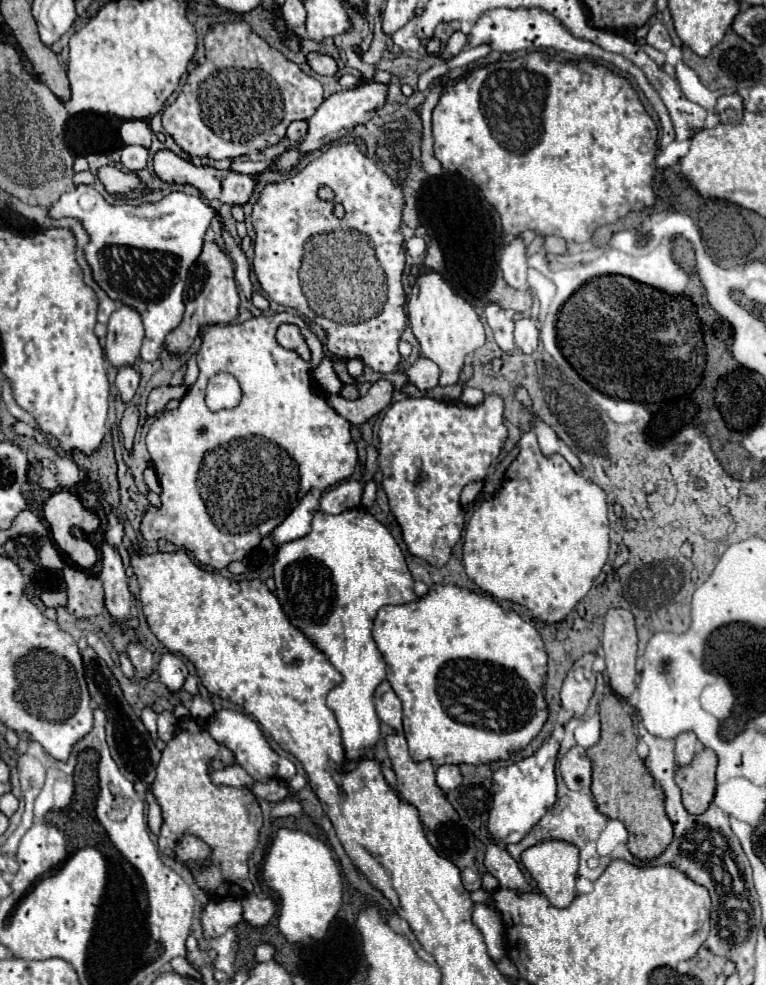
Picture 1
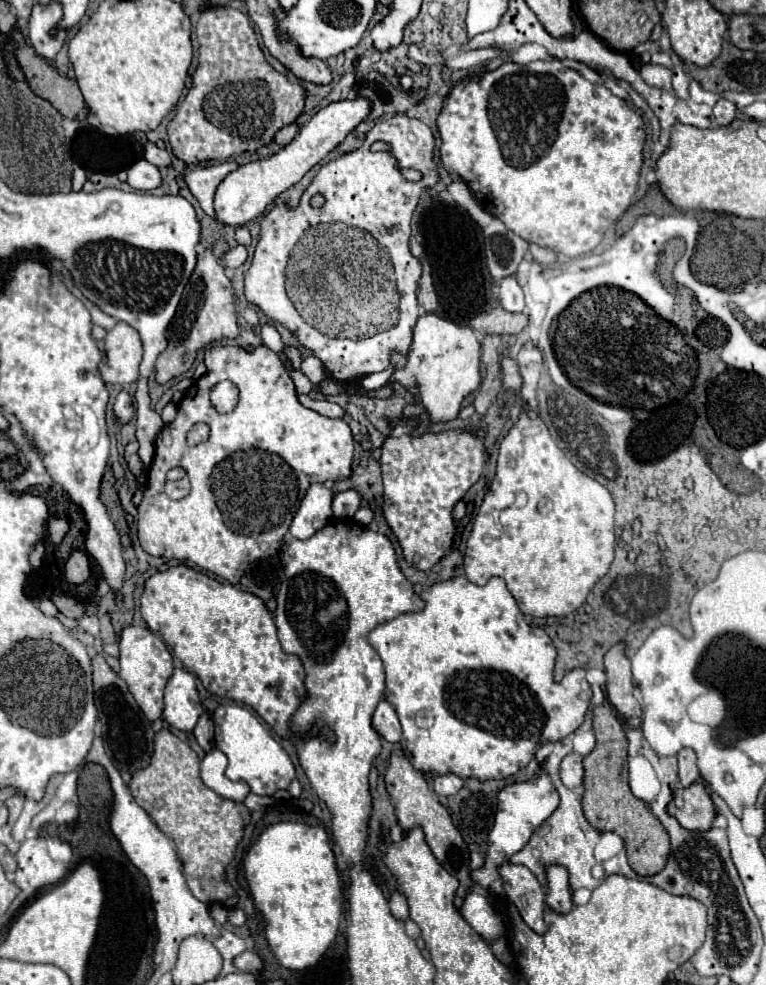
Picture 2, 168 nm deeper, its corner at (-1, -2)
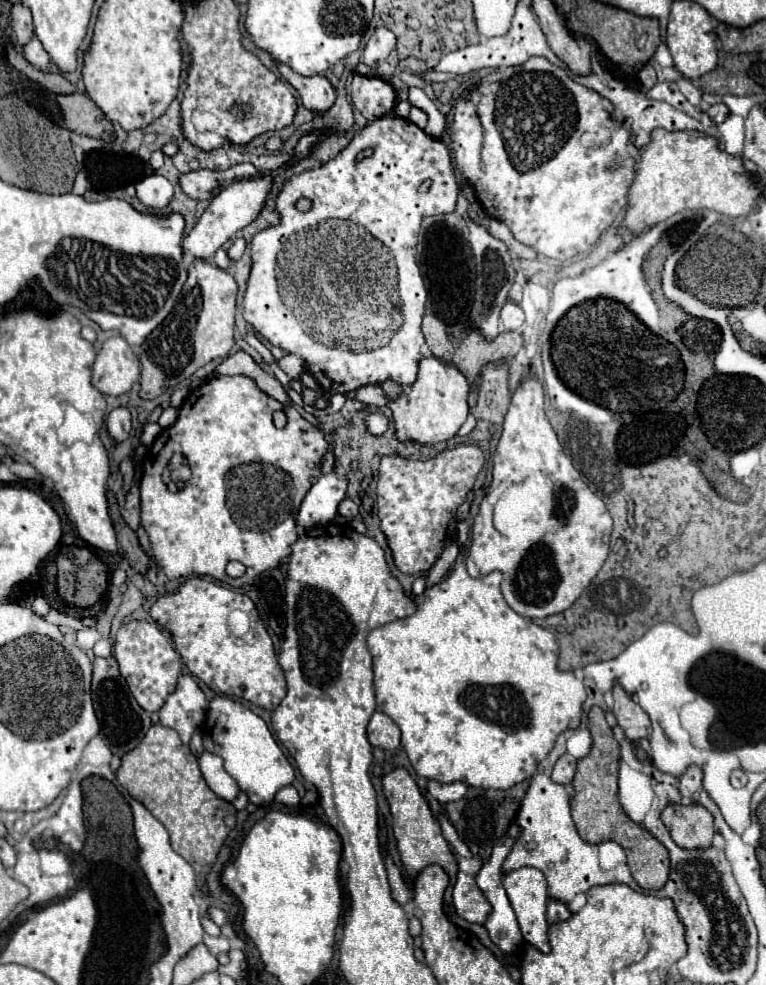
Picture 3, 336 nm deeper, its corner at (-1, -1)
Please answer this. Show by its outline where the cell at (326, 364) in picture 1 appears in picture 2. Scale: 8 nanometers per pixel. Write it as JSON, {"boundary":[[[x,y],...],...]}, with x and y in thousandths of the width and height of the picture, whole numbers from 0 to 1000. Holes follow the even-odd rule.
{"boundary":[[[401,361],[401,363],[396,363],[390,376],[406,386],[409,392],[414,392],[414,390],[424,384],[424,374],[422,374],[422,370],[419,370],[411,361]]]}

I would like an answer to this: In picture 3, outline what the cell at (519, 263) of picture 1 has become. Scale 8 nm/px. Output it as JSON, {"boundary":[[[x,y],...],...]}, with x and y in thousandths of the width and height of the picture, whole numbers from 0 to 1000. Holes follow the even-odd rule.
{"boundary":[[[664,302],[654,314],[654,326],[657,326],[657,332],[662,336],[678,336],[680,334],[680,328],[685,326],[685,320],[683,320],[683,314]]]}

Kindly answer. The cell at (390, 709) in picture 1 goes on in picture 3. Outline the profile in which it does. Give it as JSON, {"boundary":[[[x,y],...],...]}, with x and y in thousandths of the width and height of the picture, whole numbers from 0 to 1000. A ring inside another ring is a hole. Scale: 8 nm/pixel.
{"boundary":[[[497,722],[487,724],[487,728],[482,732],[482,738],[479,738],[479,748],[482,748],[487,758],[503,760],[503,762],[513,762],[523,754],[521,738],[513,734],[510,728],[505,728]]]}

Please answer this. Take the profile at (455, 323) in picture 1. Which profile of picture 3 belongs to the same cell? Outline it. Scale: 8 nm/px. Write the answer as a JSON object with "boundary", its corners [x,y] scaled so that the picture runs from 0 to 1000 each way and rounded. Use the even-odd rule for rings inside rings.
{"boundary":[[[560,360],[547,366],[547,379],[542,389],[534,391],[531,397],[521,399],[518,405],[508,405],[497,391],[477,391],[466,397],[458,397],[453,403],[469,405],[477,411],[508,413],[513,417],[521,448],[544,448],[552,452],[563,452],[563,450],[584,448],[591,442],[597,442],[599,434],[607,429],[612,419],[612,411],[610,411],[612,395],[615,395],[612,385],[594,369]]]}

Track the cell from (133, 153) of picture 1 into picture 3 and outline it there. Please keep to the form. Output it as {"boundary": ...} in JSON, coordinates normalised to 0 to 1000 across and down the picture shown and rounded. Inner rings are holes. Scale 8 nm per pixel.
{"boundary":[[[192,178],[176,186],[179,200],[192,210],[215,210],[226,200],[226,188],[213,178]]]}

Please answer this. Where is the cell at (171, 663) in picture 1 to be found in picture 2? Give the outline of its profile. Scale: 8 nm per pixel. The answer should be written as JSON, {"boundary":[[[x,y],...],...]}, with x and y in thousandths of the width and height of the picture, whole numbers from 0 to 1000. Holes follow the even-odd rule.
{"boundary":[[[231,678],[218,692],[215,698],[215,721],[213,731],[236,743],[252,743],[257,731],[268,723],[257,696],[255,686],[242,678]]]}

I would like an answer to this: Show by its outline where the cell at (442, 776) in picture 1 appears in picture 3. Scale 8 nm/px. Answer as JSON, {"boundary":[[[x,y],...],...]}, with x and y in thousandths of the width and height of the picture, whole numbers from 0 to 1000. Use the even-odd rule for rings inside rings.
{"boundary":[[[560,793],[557,797],[560,807],[565,807],[573,815],[586,815],[586,813],[597,813],[610,805],[610,797],[591,793],[591,795],[573,795],[573,793]]]}

